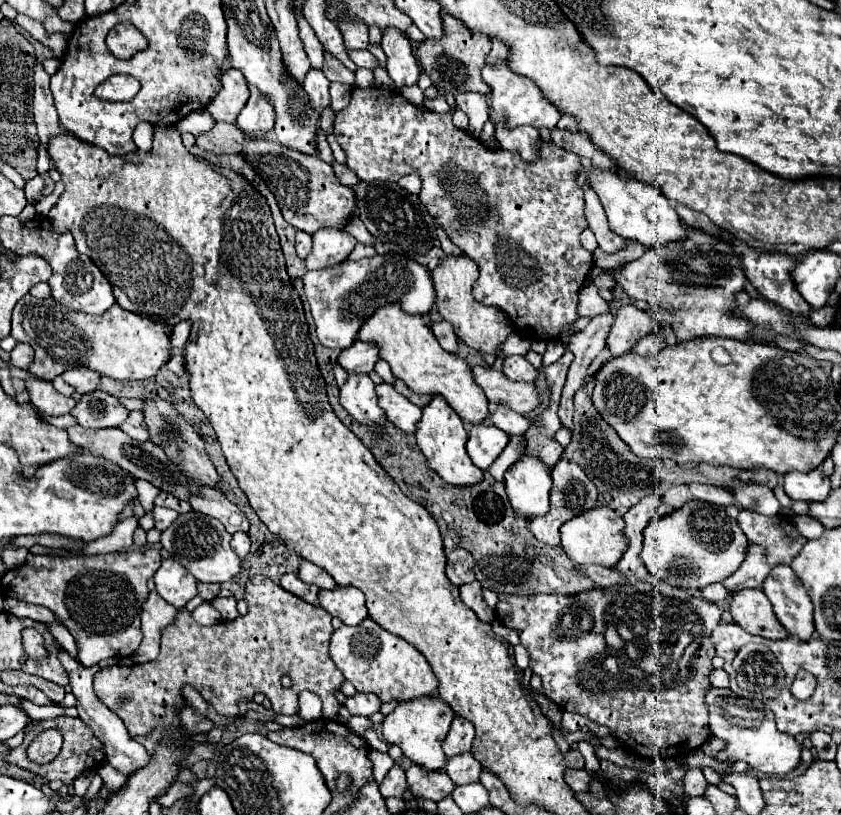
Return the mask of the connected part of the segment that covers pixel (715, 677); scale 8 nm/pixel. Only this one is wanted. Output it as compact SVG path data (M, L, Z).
M713 669L709 680L713 687L729 688L729 675L724 669Z

